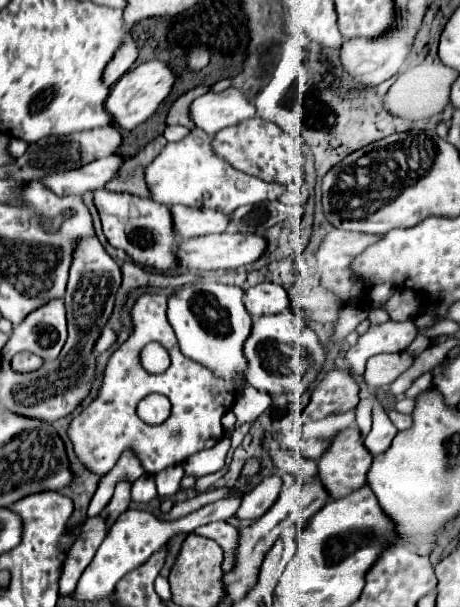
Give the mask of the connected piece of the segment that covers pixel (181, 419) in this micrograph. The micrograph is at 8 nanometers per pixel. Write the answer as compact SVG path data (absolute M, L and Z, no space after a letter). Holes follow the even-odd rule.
M141 296L131 316L135 328L129 340L121 344L121 348L109 358L97 400L91 402L91 406L75 416L69 424L69 438L75 446L75 454L89 470L97 474L107 474L117 464L121 452L127 448L133 448L137 452L147 474L157 474L167 466L183 464L189 456L213 448L225 434L221 418L233 406L237 392L235 384L215 378L211 372L207 372L207 368L195 364L193 360L187 360L179 352L175 332L171 324L167 324L167 296ZM147 342L159 342L169 350L169 354L177 354L177 358L171 360L171 366L163 374L149 374L141 368L139 350ZM161 382L179 388L167 388L161 386ZM153 392L167 396L171 402L171 416L159 426L145 424L137 416L137 402Z

